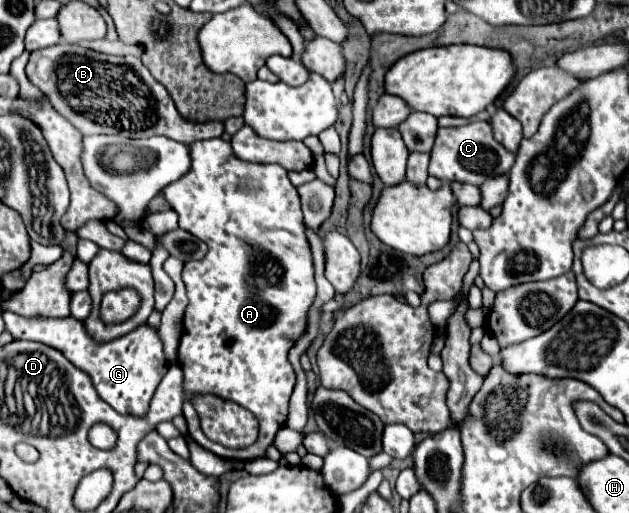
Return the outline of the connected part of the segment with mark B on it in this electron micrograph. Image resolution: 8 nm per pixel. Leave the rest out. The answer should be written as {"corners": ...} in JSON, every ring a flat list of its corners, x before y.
{"corners":[[53,45,47,49,33,51,27,63,27,77,33,85,37,85,49,99,51,105,67,119,71,121,77,129,81,129,83,135,121,135,121,137,153,137,153,135,163,135,181,143,195,143,211,137,221,137,223,135,223,121,207,121,207,123,193,123,175,109,175,103,171,101,169,105,169,93,167,89,153,79,153,75,147,71,147,67,141,63,137,57,113,57,113,55,103,55,79,45]]}

